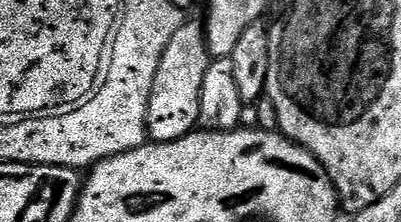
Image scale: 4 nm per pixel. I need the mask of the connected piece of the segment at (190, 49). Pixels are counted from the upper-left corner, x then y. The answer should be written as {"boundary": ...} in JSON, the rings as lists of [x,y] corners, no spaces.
{"boundary":[[[186,20],[178,28],[178,32],[174,32],[170,44],[166,44],[166,52],[162,52],[158,72],[154,76],[154,88],[150,92],[146,108],[146,134],[151,141],[173,142],[197,129],[200,120],[202,80],[206,76],[209,61],[208,40],[204,37],[203,21]]]}

